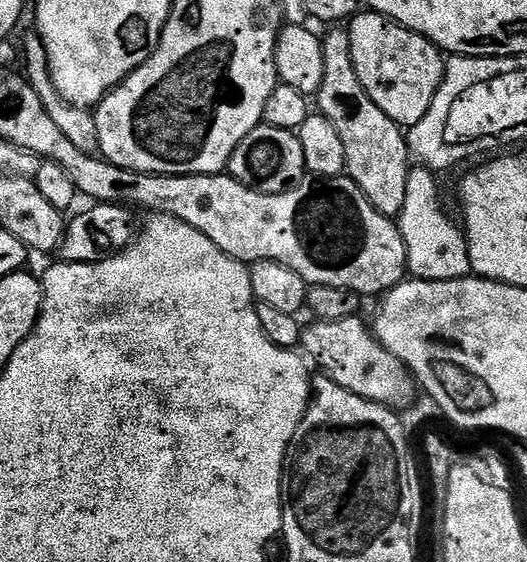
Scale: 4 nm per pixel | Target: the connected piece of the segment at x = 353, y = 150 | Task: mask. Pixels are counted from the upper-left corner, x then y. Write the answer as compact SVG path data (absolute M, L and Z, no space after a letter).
M333 27L329 34L321 37L323 47L323 83L315 95L315 109L322 117L326 117L335 127L339 140L343 143L345 156L345 173L363 191L363 195L385 217L400 218L403 203L407 203L407 179L411 168L411 152L406 134L402 126L395 124L367 95L363 83L359 83L359 75L355 75L355 63L351 63L349 50L349 30L345 27Z

